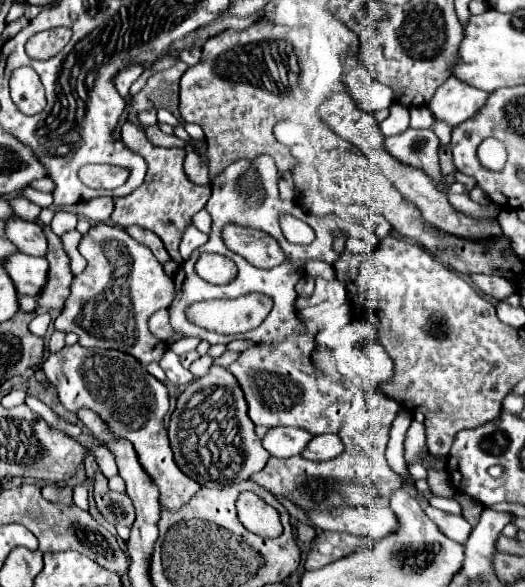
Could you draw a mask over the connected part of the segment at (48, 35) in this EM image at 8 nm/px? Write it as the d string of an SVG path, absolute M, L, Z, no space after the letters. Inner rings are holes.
M51 28L45 32L37 32L27 42L27 54L33 60L47 60L63 50L69 42L71 30L69 28Z

